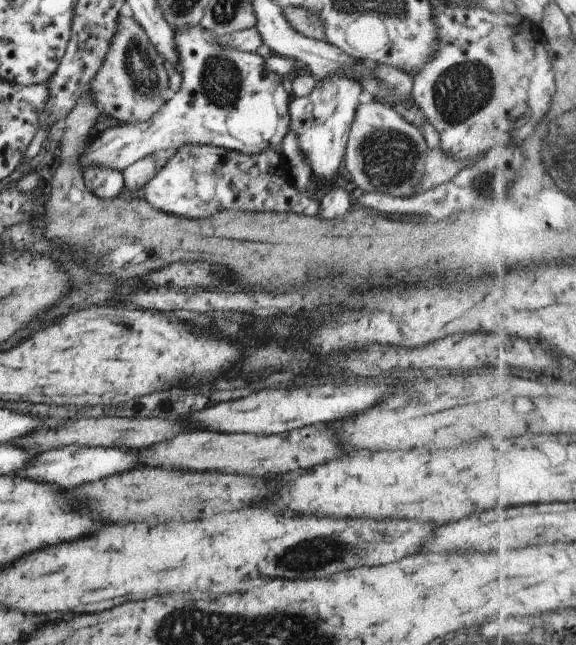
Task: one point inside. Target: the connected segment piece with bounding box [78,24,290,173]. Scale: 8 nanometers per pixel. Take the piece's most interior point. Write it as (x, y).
(227, 99)

